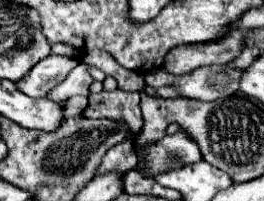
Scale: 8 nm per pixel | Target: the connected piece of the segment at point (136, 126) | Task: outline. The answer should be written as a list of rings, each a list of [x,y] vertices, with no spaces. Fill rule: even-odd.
[[[102,91],[100,95],[90,95],[84,115],[90,119],[124,121],[128,125],[130,137],[134,137],[143,126],[139,103],[140,93],[136,91]]]

